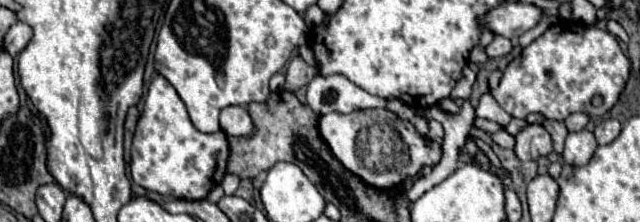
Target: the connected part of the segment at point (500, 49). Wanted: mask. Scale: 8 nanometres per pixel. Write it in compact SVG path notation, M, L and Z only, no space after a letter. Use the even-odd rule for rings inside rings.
M493 37L493 41L485 47L485 53L489 55L489 57L503 57L503 55L507 55L509 51L511 51L511 41L509 39L505 39L505 37Z

